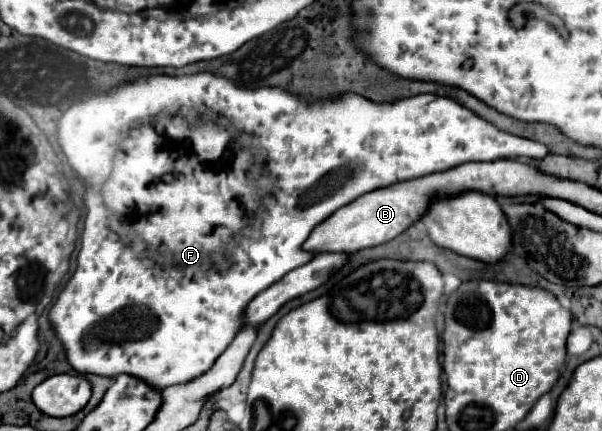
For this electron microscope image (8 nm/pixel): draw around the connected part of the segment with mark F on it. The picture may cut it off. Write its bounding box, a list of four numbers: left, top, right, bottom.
[49,72,549,390]

